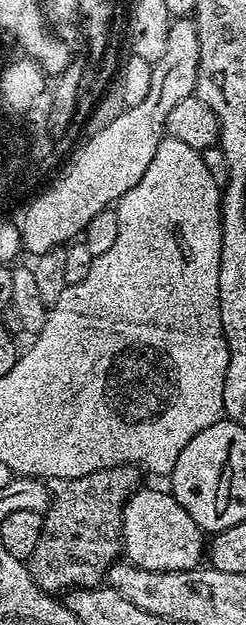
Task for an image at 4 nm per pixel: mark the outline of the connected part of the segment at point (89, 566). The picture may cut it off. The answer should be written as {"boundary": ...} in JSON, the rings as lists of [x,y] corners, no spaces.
{"boundary":[[[115,465],[81,477],[61,477],[50,485],[50,500],[44,513],[42,539],[30,559],[36,586],[48,595],[60,595],[70,589],[95,589],[108,576],[108,568],[117,564],[124,539],[124,508],[133,493],[141,488],[141,470],[135,465]]]}

